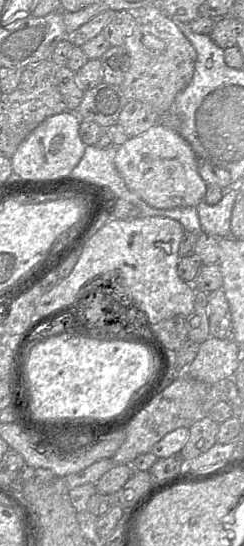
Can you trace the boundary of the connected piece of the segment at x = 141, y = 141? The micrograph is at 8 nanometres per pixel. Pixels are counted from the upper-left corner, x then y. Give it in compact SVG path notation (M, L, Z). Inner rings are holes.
M159 122L143 134L129 138L118 147L115 155L115 166L127 187L150 206L156 209L196 208L204 202L207 192L207 184L198 171L198 160L192 147L180 133Z

